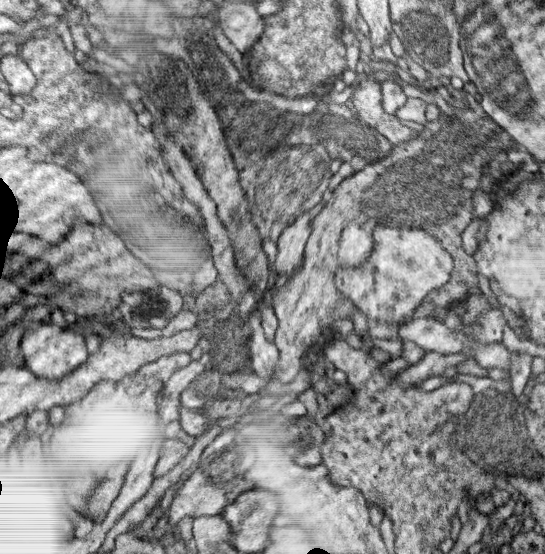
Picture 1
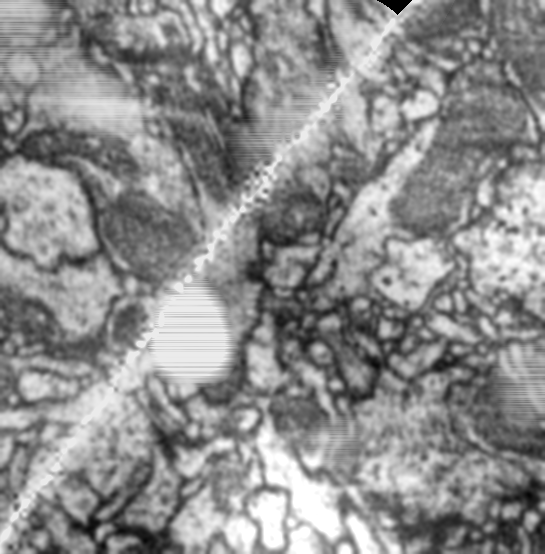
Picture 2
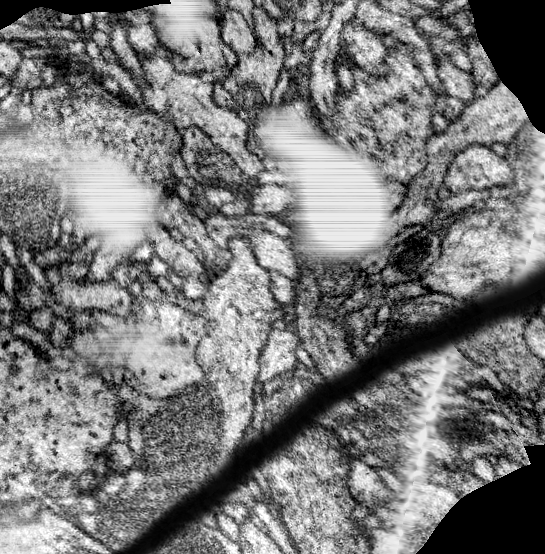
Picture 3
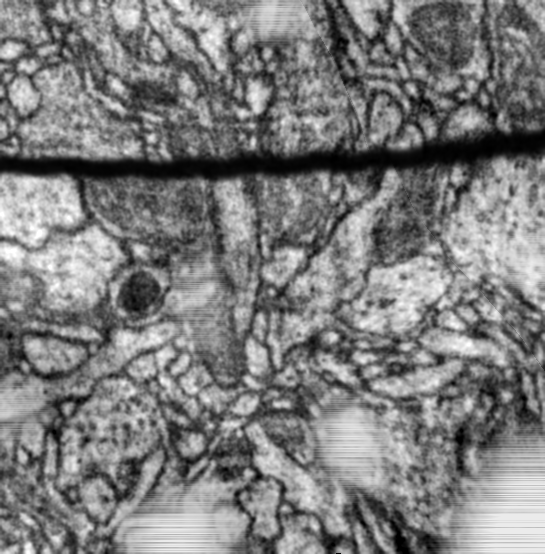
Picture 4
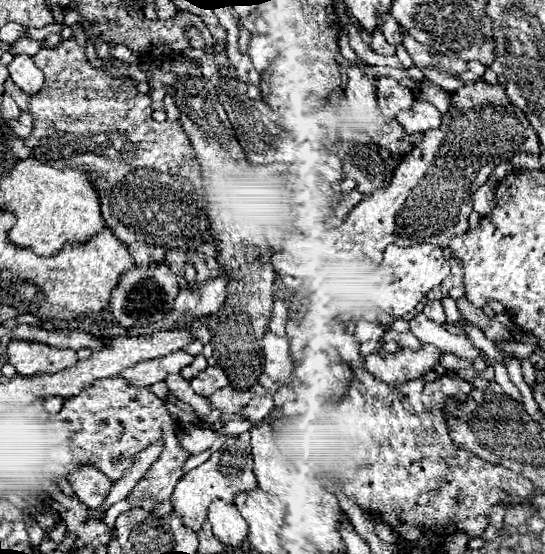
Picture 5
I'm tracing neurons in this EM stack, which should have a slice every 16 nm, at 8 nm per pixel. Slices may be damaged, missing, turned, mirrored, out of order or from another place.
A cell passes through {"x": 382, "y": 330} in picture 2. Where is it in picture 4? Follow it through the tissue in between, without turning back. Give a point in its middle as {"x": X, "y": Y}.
{"x": 362, "y": 358}

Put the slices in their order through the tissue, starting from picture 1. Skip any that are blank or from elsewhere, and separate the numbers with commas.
1, 3, 4, 5, 2

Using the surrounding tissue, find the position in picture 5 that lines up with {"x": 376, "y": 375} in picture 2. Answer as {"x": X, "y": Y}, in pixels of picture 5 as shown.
{"x": 351, "y": 377}

